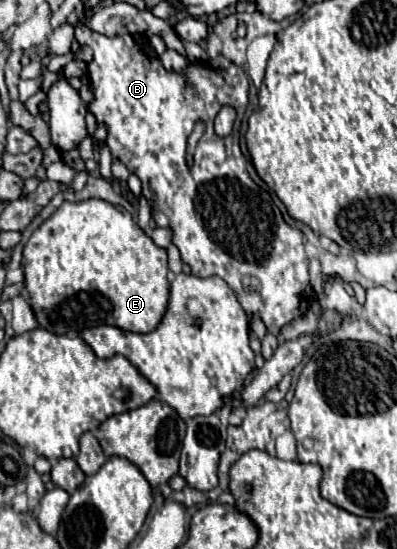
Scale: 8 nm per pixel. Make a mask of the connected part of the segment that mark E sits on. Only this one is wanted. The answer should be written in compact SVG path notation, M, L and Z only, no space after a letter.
M101 198L63 202L29 238L23 266L39 326L55 334L77 336L83 328L101 324L151 332L167 310L167 250L159 248L127 210Z

